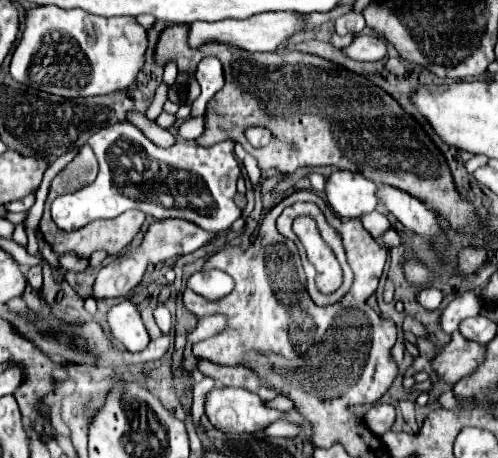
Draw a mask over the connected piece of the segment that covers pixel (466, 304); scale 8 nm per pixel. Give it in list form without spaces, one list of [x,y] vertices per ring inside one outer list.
[[[466,291],[464,295],[450,301],[448,307],[440,313],[440,325],[446,333],[454,333],[462,319],[478,315],[480,309],[482,309],[482,305],[480,305],[478,295],[474,295],[472,291]]]

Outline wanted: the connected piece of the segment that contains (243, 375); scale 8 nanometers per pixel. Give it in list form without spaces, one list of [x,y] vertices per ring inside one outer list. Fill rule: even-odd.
[[[200,361],[200,367],[198,369],[204,375],[212,377],[222,387],[242,387],[242,389],[248,389],[248,391],[260,395],[264,401],[272,401],[278,395],[274,389],[266,387],[260,381],[260,377],[250,367],[242,367],[242,365],[236,365],[236,367],[220,367],[220,365],[214,365],[210,361]]]

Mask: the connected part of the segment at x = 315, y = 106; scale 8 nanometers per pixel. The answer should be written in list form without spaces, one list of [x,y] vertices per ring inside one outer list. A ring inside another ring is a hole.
[[[188,25],[166,27],[158,37],[154,57],[158,65],[176,61],[179,72],[194,74],[202,55],[214,55],[220,59],[224,67],[226,85],[208,103],[208,109],[204,115],[206,131],[198,139],[200,145],[214,145],[216,141],[232,139],[236,143],[242,143],[242,147],[258,159],[260,169],[276,169],[282,175],[290,175],[300,167],[324,167],[324,165],[334,165],[346,171],[360,171],[372,181],[376,181],[378,185],[390,185],[418,197],[430,209],[438,211],[444,219],[448,219],[452,229],[468,235],[476,235],[480,231],[482,217],[476,215],[476,207],[458,193],[444,153],[430,139],[424,127],[412,115],[408,115],[400,107],[400,103],[382,87],[374,85],[364,75],[352,73],[328,59],[300,53],[300,51],[248,53],[244,49],[224,45],[224,43],[206,43],[200,49],[192,49],[188,45],[188,31],[190,31]],[[248,127],[270,129],[272,133],[270,145],[262,149],[252,147],[244,135]]]

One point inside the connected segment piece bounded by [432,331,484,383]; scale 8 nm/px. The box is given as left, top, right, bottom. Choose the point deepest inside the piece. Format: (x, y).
(459, 357)

